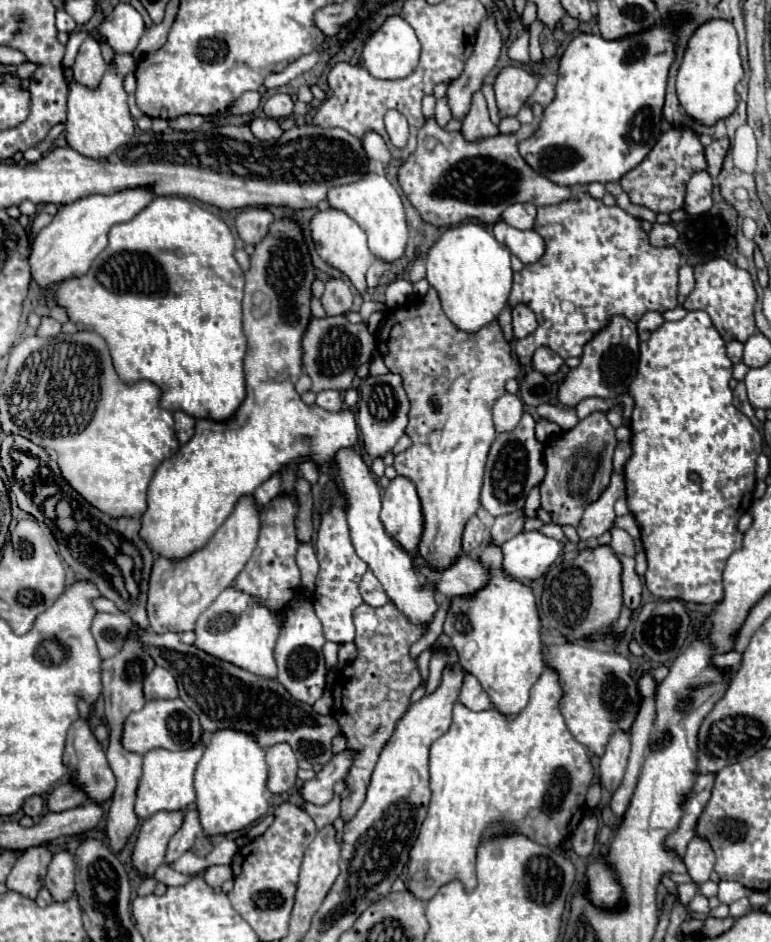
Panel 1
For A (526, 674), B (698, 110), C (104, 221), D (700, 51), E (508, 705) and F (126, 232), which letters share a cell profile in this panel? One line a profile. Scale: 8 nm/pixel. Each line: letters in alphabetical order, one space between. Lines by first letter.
A E
B D
C
F

